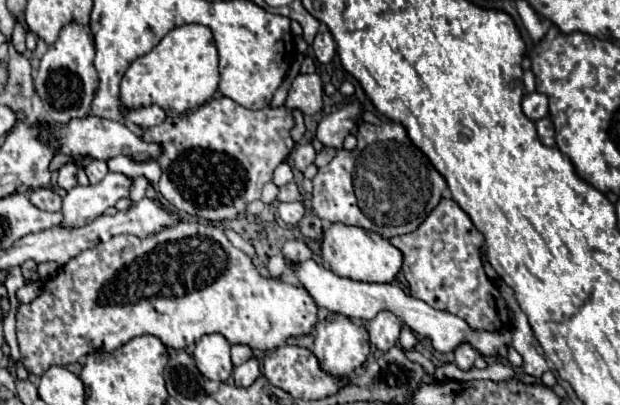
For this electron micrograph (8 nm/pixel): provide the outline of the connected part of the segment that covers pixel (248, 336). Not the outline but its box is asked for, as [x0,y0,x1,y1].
[16,223,318,377]

